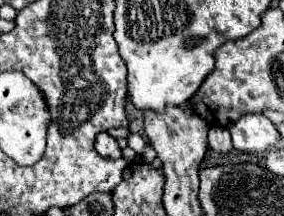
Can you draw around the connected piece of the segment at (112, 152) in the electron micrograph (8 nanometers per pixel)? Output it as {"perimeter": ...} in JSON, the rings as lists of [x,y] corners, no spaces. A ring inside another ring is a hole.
{"perimeter":[[[99,133],[99,137],[95,139],[95,149],[101,157],[107,157],[107,159],[119,159],[121,157],[121,149],[109,133]]]}

